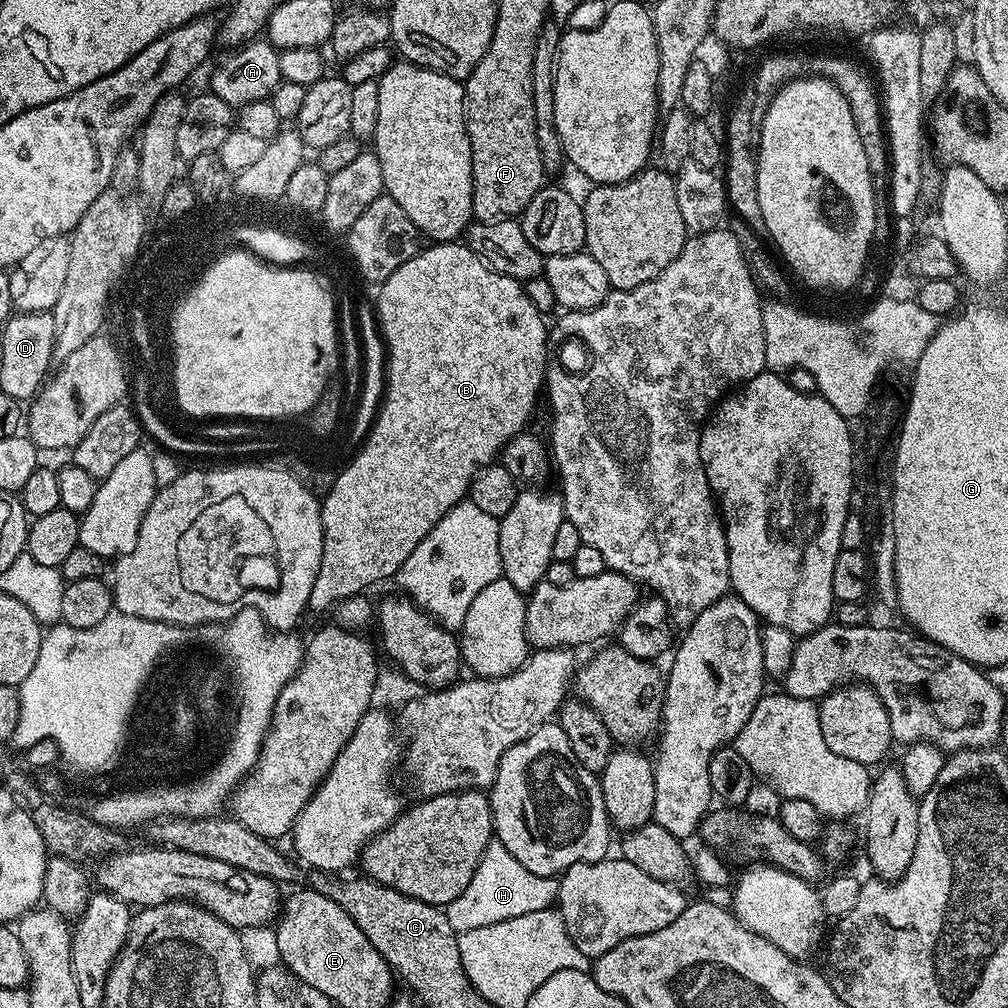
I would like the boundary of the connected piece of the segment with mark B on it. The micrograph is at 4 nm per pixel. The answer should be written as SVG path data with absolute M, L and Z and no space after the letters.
M436 242L428 247L417 252L414 258L410 258L410 262L402 262L402 266L398 266L398 270L390 274L390 278L382 281L379 285L380 297L374 300L379 331L386 345L386 383L375 420L359 445L360 453L337 471L332 488L322 496L322 566L318 566L318 578L314 578L314 590L310 590L307 606L309 613L331 613L332 607L340 600L367 593L371 584L380 584L391 576L393 579L399 573L402 562L406 562L406 558L414 554L414 546L418 546L418 542L422 542L422 538L426 538L426 534L430 534L430 530L434 530L434 526L442 522L442 518L455 504L461 503L467 497L474 474L493 463L503 453L506 442L510 442L510 438L529 427L528 419L531 418L536 403L540 398L542 400L542 389L545 387L546 373L550 367L550 328L549 325L548 328L544 325L545 313L539 312L534 302L530 302L527 287L521 281L488 267L470 251L467 243Z

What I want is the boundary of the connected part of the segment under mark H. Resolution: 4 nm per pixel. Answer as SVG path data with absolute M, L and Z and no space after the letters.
M494 838L486 846L474 870L474 878L470 878L466 890L462 890L462 894L458 894L458 898L454 898L454 902L446 906L449 924L454 932L459 934L466 930L478 930L478 926L494 926L494 922L506 922L506 918L534 914L534 910L552 908L556 904L557 887L557 881L553 877L533 874L530 870L526 870L526 866L522 866L522 862L518 862L518 858L514 858L514 854L510 854L510 850L506 850L506 846L502 846L502 842Z

